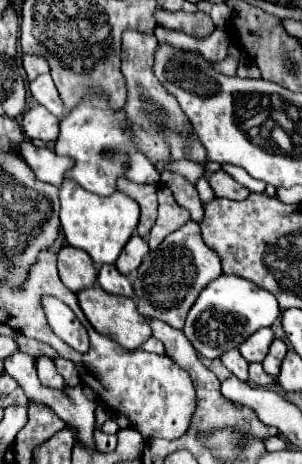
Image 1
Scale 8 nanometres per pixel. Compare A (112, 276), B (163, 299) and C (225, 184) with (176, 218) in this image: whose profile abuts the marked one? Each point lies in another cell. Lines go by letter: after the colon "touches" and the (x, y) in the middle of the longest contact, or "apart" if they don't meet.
A: apart
B: touches (168, 234)
C: apart

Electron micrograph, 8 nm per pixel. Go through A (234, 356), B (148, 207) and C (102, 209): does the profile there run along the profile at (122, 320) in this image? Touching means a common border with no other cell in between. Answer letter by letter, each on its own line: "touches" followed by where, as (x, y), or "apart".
A: apart
B: apart
C: apart

